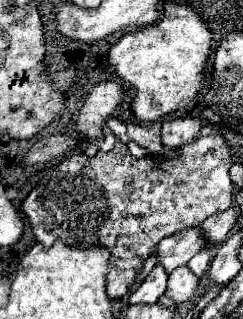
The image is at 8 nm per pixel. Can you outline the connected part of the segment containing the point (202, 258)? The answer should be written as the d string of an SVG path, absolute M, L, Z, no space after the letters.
M202 250L200 254L196 254L190 262L188 262L188 268L196 274L196 276L206 276L208 268L210 268L210 260L212 260L212 250Z

